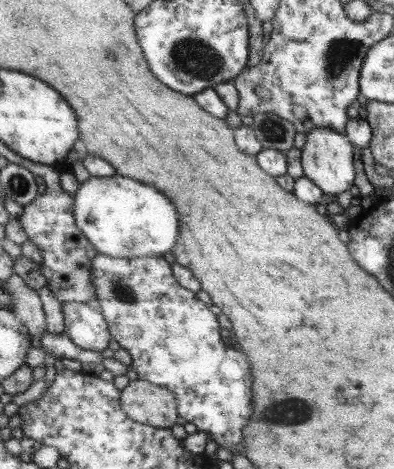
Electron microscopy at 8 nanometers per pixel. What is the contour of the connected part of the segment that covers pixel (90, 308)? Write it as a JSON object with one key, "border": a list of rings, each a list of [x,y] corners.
{"border":[[[98,299],[92,303],[64,303],[66,313],[66,325],[68,325],[68,335],[82,348],[102,352],[110,346],[112,342],[112,332],[102,304]]]}

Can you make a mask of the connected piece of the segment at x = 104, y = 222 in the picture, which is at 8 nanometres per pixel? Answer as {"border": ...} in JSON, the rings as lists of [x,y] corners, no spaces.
{"border":[[[115,174],[110,178],[91,178],[76,193],[78,225],[99,252],[116,258],[133,259],[172,252],[178,238],[178,214],[170,200],[154,186]]]}

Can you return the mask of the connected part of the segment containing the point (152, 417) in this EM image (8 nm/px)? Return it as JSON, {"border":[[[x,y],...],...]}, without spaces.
{"border":[[[136,379],[123,390],[123,409],[132,420],[171,429],[178,422],[176,399],[171,389]]]}

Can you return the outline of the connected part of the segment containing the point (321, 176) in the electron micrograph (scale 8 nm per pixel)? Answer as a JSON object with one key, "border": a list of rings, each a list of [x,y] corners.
{"border":[[[318,128],[306,134],[305,145],[301,149],[303,171],[309,180],[318,186],[324,195],[339,195],[354,184],[354,148],[350,138],[334,129]]]}

